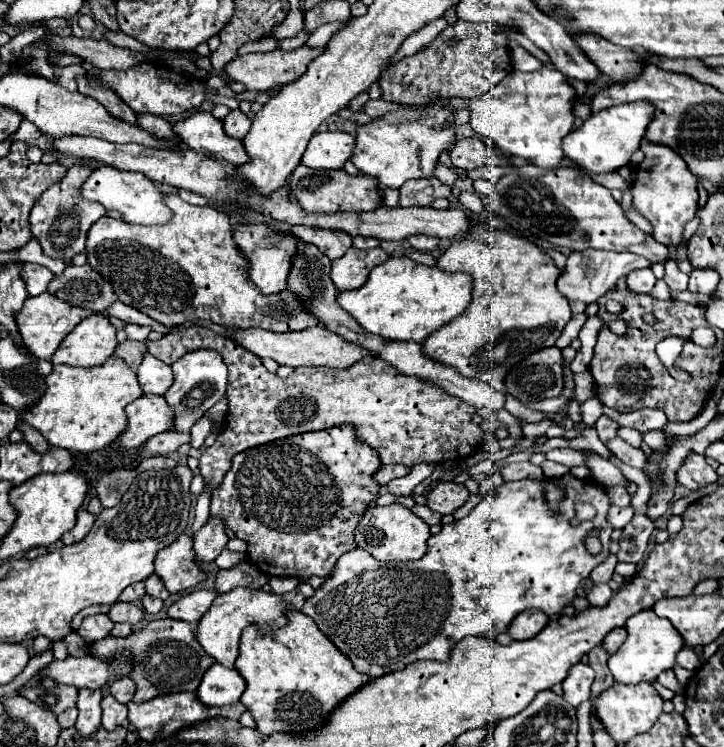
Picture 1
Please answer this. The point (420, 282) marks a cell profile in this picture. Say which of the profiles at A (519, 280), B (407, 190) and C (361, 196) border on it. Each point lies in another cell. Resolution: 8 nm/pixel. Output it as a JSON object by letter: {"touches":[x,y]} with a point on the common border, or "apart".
{"A":{"touches":[468,303]},"B":"apart","C":"apart"}

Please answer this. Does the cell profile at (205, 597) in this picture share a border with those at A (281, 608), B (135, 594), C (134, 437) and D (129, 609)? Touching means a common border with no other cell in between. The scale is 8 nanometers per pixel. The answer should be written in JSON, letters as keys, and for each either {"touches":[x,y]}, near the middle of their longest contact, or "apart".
{"A":{"touches":[208,609]},"B":"apart","C":"apart","D":"apart"}

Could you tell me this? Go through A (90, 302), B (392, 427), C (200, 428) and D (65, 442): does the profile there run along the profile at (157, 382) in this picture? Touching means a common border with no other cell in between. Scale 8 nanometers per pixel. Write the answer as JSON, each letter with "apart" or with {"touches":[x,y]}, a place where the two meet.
{"A":"apart","B":{"touches":[159,358]},"C":"apart","D":{"touches":[138,383]}}

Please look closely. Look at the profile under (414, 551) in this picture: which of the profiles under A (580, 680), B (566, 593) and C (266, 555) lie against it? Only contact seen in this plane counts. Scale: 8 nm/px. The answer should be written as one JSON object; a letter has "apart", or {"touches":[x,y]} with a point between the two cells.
{"A":"apart","B":{"touches":[395,562]},"C":{"touches":[356,525]}}

